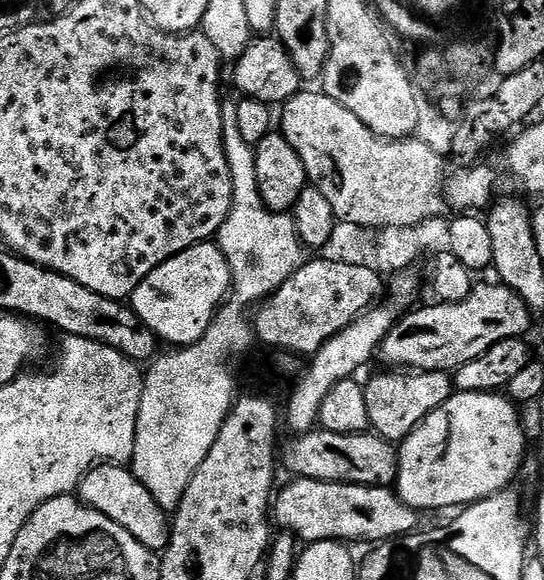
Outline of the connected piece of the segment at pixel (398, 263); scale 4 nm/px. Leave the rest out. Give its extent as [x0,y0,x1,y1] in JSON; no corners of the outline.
[319,215,451,276]

